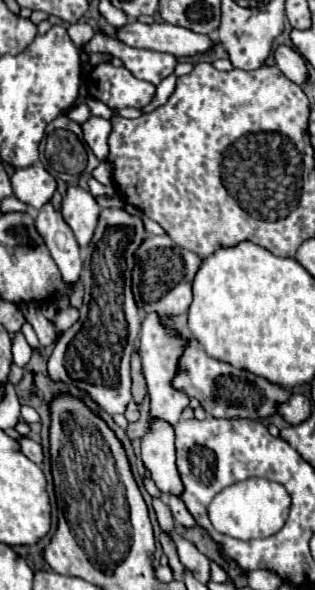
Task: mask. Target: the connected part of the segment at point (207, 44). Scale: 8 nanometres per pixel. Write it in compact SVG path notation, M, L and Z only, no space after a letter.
M133 20L131 24L115 28L115 38L133 48L149 48L157 52L171 52L173 56L193 56L207 52L211 48L211 38L205 34L193 34L181 26L173 24L141 24Z

